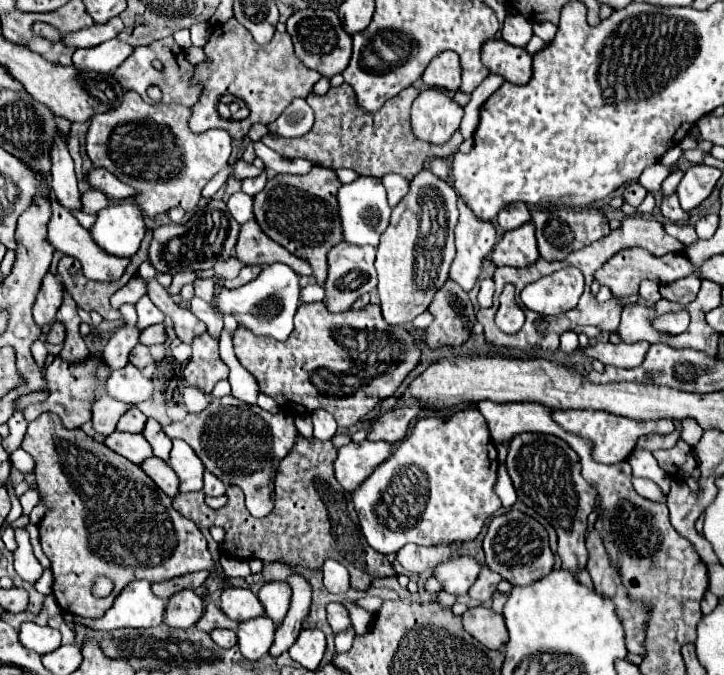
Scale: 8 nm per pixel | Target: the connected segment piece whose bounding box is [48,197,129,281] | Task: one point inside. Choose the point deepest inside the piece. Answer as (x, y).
(66, 235)

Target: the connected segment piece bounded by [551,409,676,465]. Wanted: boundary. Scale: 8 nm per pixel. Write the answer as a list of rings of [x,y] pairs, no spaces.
[[[553,410],[551,417],[553,417],[553,421],[559,423],[565,431],[569,431],[569,433],[573,433],[573,435],[579,435],[579,437],[583,437],[583,439],[587,439],[587,441],[591,441],[591,443],[593,443],[591,455],[595,457],[595,461],[607,463],[607,465],[609,465],[609,463],[619,463],[619,461],[627,459],[629,453],[631,453],[631,449],[633,449],[633,445],[635,445],[635,441],[637,441],[641,435],[667,435],[667,433],[671,433],[671,431],[675,431],[676,429],[674,421],[671,419],[638,421],[601,410]]]

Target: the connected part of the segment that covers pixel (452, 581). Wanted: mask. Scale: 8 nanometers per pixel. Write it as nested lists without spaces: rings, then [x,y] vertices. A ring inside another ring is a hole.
[[[465,555],[455,561],[447,561],[443,565],[437,565],[433,571],[433,577],[437,577],[443,583],[445,593],[451,593],[455,597],[463,597],[463,595],[467,595],[469,587],[477,579],[479,571],[481,571],[479,563],[473,557]]]

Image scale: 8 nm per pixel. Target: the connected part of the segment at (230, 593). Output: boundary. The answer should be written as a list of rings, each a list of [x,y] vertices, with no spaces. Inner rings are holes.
[[[229,587],[219,597],[219,609],[233,619],[233,621],[247,621],[253,617],[263,615],[263,605],[259,603],[257,595],[251,589],[243,587]]]

